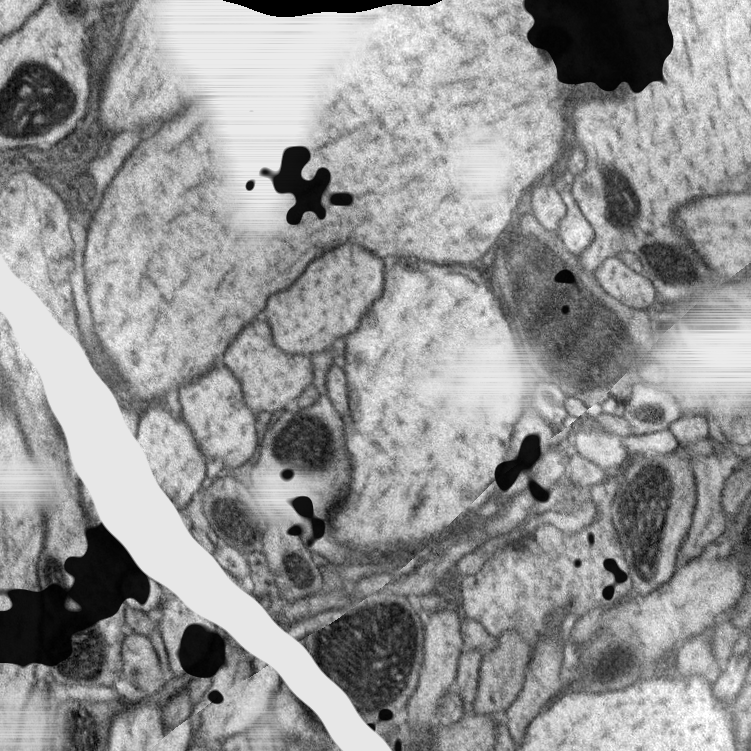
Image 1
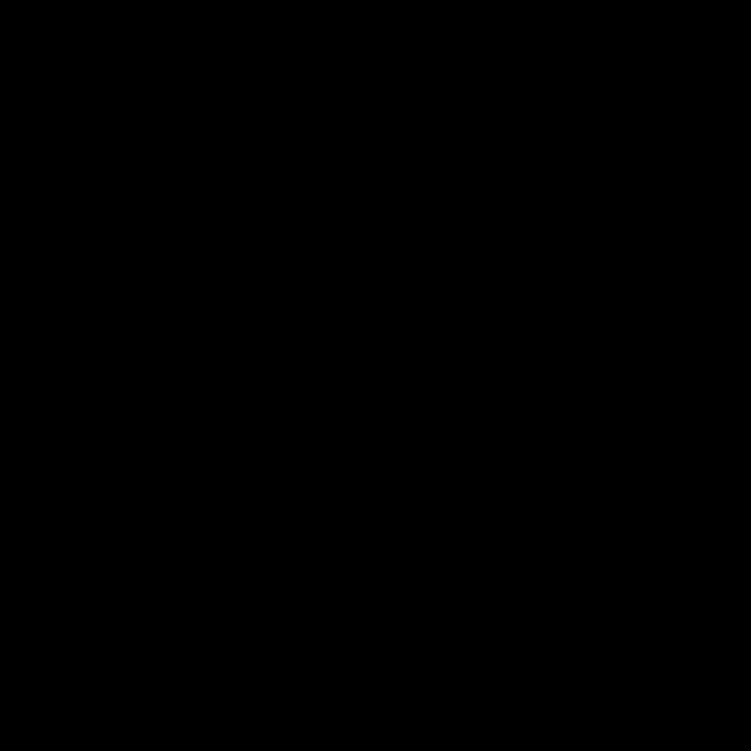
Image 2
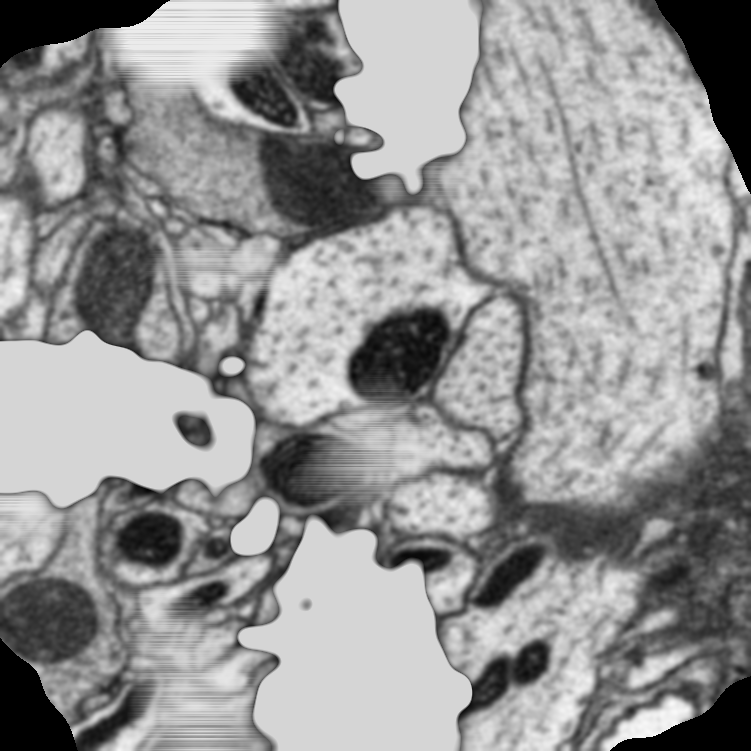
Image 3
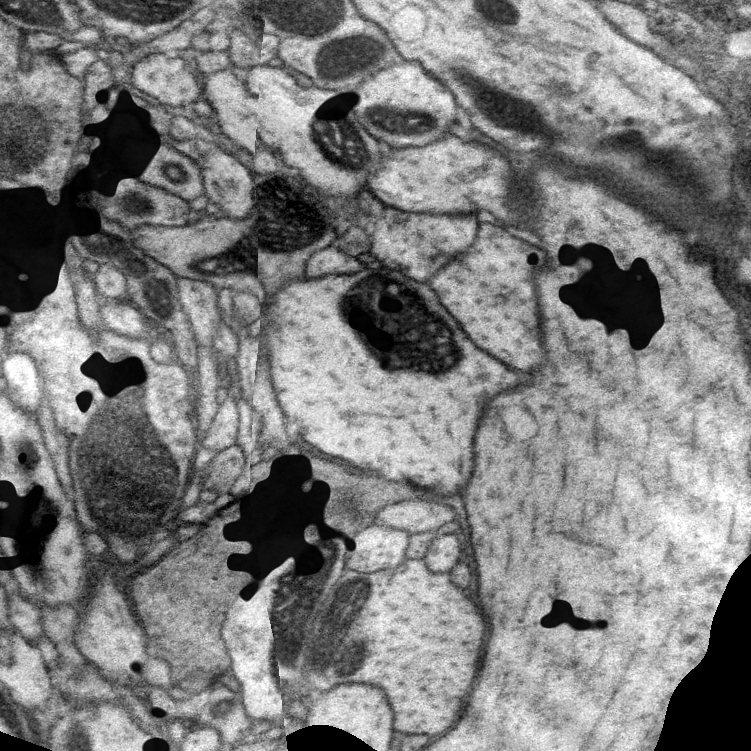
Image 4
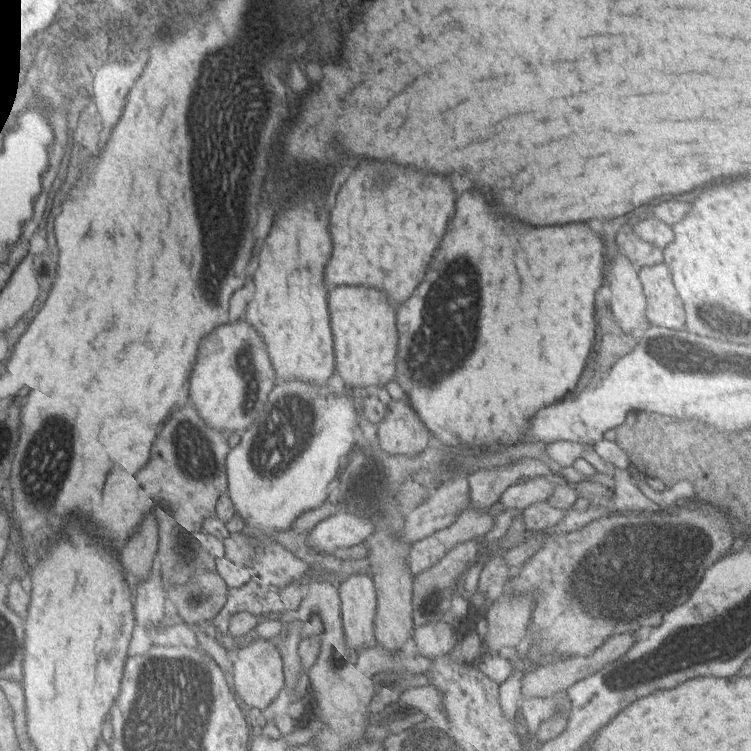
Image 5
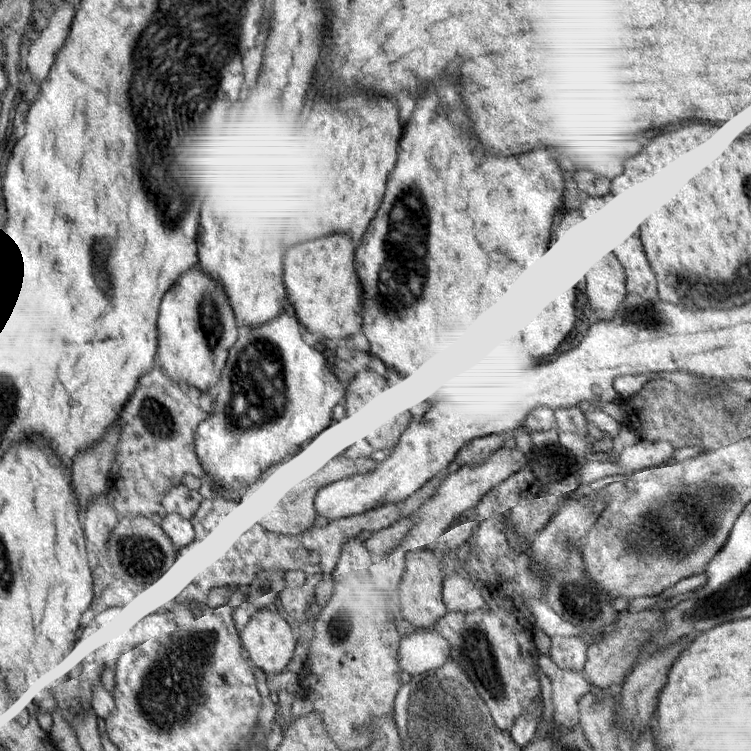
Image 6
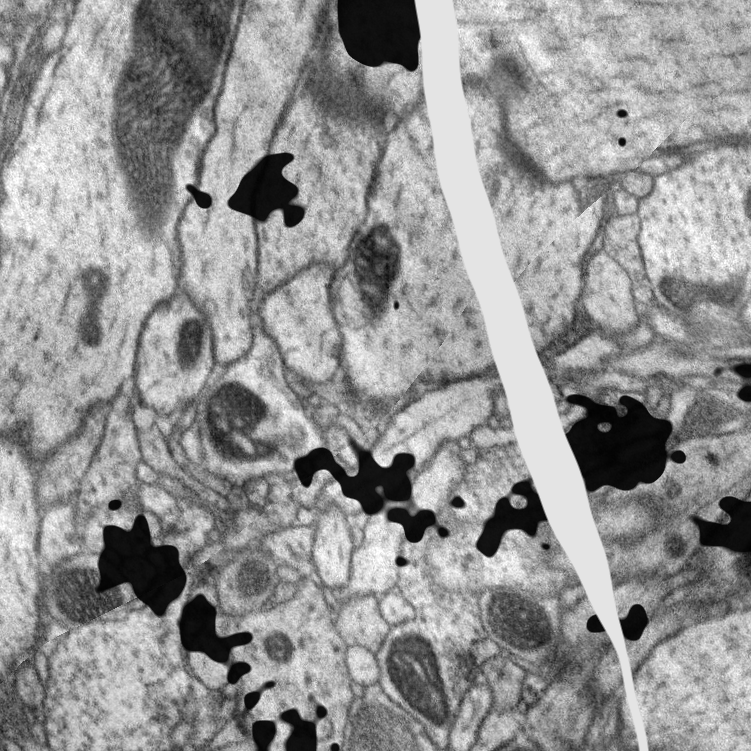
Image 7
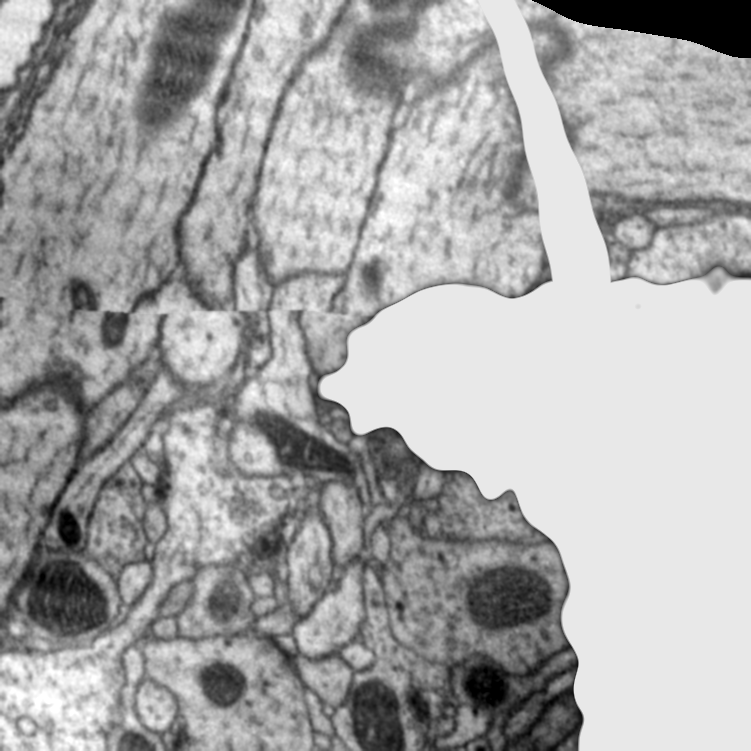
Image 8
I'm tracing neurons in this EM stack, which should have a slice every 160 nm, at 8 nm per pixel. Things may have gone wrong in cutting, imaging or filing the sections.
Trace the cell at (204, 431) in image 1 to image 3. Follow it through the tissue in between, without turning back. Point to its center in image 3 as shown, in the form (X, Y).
(454, 506)

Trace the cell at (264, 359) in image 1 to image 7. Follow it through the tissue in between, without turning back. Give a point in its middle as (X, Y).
(298, 315)

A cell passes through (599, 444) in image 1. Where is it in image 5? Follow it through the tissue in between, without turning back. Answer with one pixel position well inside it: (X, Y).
(520, 498)

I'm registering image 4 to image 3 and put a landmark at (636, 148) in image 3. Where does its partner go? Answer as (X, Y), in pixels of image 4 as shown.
(658, 485)

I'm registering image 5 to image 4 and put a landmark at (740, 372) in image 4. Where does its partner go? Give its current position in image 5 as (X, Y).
(388, 1)

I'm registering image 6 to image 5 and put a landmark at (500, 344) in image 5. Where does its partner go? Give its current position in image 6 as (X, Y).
(451, 295)

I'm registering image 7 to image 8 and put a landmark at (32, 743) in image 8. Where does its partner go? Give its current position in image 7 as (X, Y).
(92, 713)

